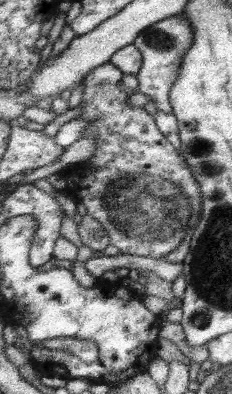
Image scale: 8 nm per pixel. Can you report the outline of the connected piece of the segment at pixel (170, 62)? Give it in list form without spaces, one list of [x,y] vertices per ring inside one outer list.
[[[169,17],[147,27],[135,41],[135,46],[143,53],[143,64],[137,73],[139,88],[137,91],[150,96],[155,107],[161,112],[173,114],[171,94],[176,84],[184,58],[195,42],[195,29],[188,18]]]

